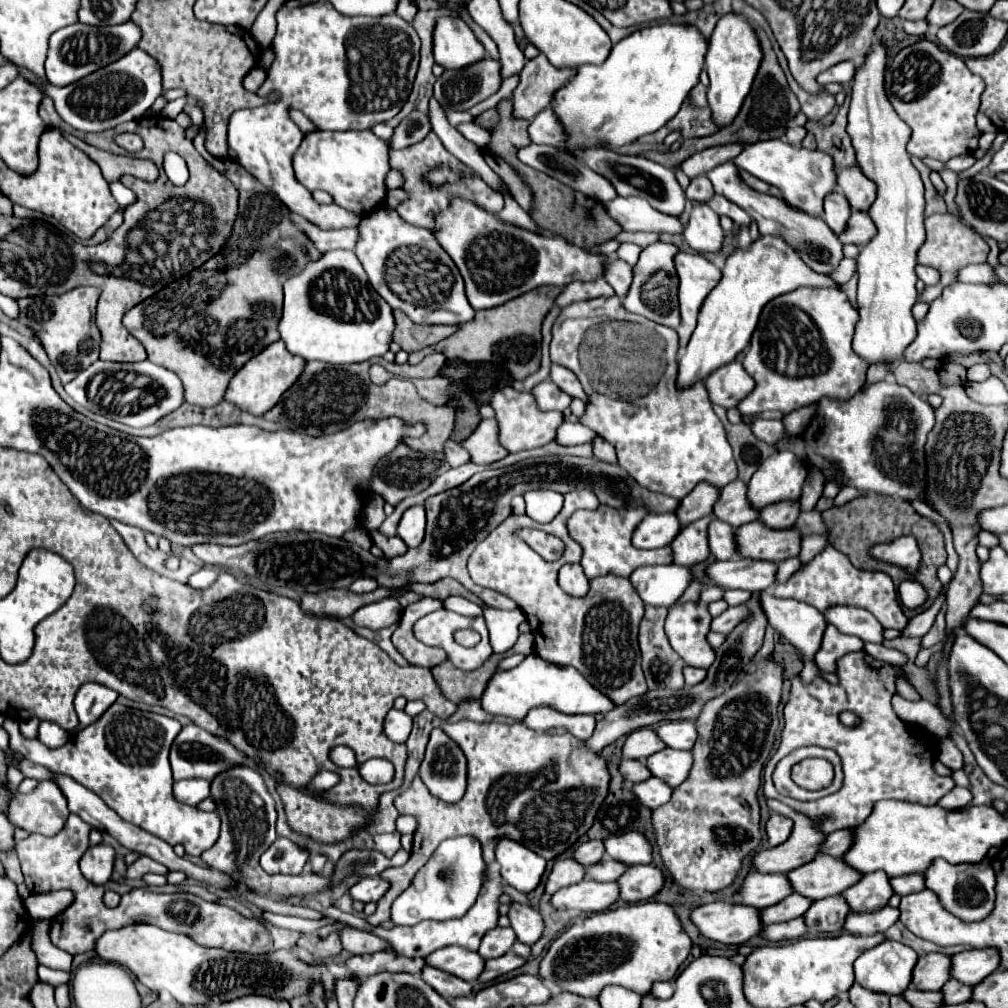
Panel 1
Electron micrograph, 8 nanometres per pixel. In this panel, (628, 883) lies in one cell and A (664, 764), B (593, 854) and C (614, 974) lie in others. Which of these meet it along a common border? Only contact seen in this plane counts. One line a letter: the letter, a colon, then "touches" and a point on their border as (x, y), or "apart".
A: apart
B: apart
C: touches (636, 902)

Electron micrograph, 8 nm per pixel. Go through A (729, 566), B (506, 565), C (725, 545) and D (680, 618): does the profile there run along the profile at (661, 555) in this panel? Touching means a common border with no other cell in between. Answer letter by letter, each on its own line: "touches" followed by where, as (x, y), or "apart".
A: apart
B: touches (569, 529)
C: apart
D: apart

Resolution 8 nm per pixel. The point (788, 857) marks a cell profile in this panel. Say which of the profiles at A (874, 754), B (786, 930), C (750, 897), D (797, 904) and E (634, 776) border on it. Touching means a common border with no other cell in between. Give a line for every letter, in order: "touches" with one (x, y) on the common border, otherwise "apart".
A: touches (798, 813)
B: apart
C: touches (770, 873)
D: apart
E: apart

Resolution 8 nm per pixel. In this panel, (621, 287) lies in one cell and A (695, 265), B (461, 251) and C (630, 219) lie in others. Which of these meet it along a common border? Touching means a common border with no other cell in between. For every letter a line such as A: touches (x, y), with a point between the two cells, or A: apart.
A: apart
B: touches (603, 266)
C: apart

